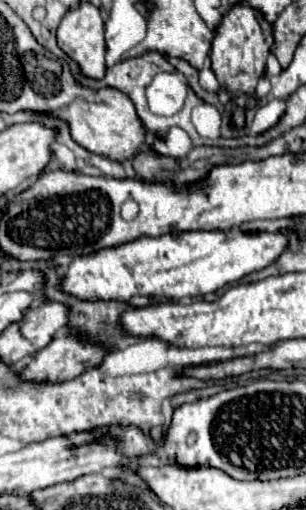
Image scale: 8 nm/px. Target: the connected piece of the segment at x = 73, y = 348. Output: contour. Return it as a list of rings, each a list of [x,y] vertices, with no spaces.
[[[64,332],[62,336],[58,336],[56,340],[52,340],[46,348],[42,348],[32,360],[28,366],[22,368],[20,372],[20,378],[24,382],[50,382],[50,384],[56,384],[56,382],[66,382],[66,380],[72,380],[76,378],[78,374],[82,374],[84,370],[88,370],[90,366],[98,366],[100,360],[106,356],[106,350],[96,346],[96,344],[90,344],[90,342],[80,342],[76,334],[70,334],[70,332]]]

